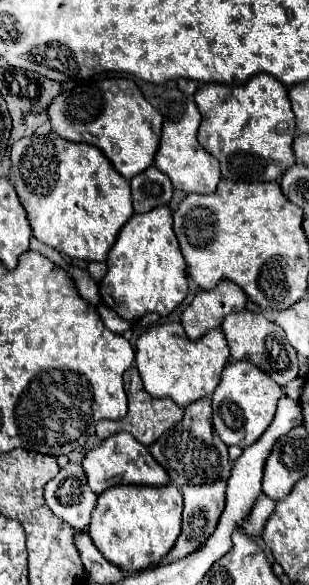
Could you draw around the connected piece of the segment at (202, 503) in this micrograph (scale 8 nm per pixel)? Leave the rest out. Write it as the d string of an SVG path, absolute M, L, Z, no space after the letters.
M216 481L210 485L186 485L182 487L182 495L184 495L184 515L182 515L182 533L178 535L174 547L168 551L166 557L160 559L158 565L166 565L172 563L176 559L182 559L190 553L194 553L216 529L216 523L222 515L222 507L224 507L224 493L226 493L226 481Z

